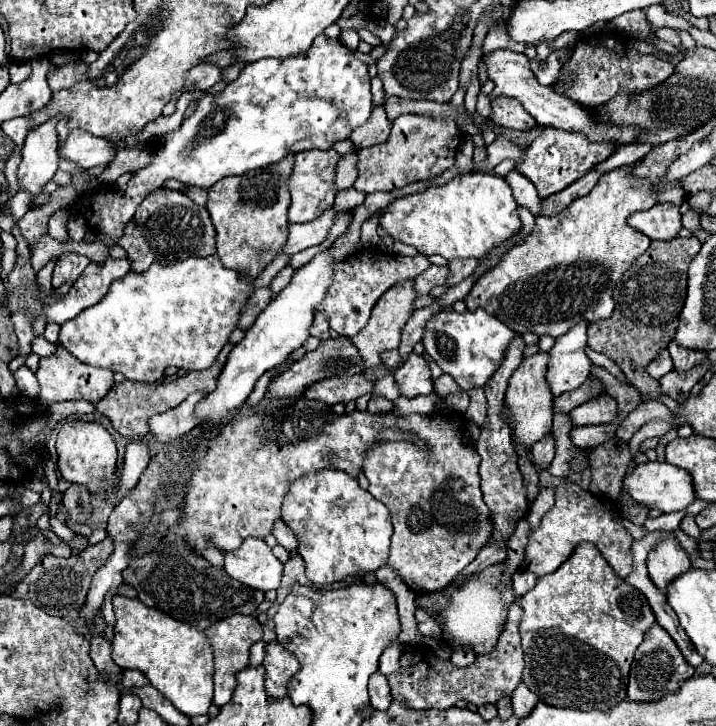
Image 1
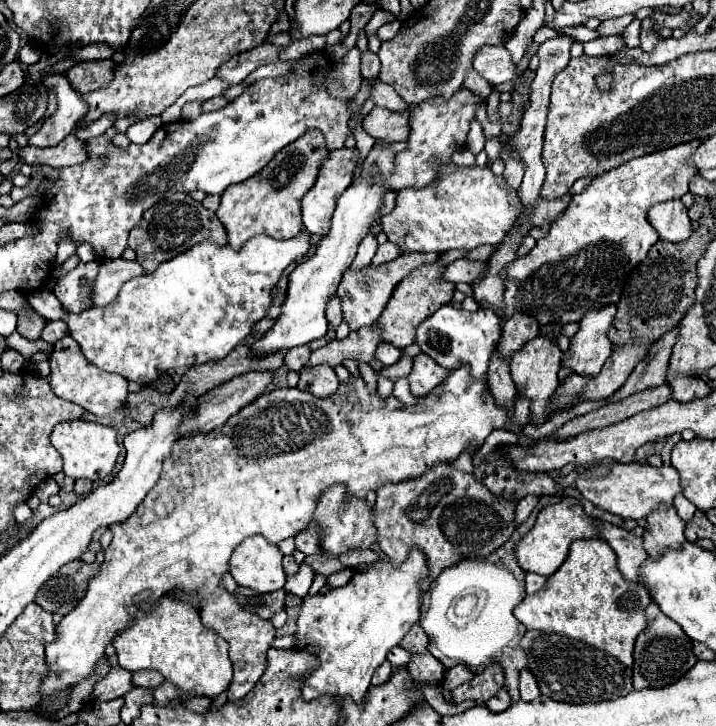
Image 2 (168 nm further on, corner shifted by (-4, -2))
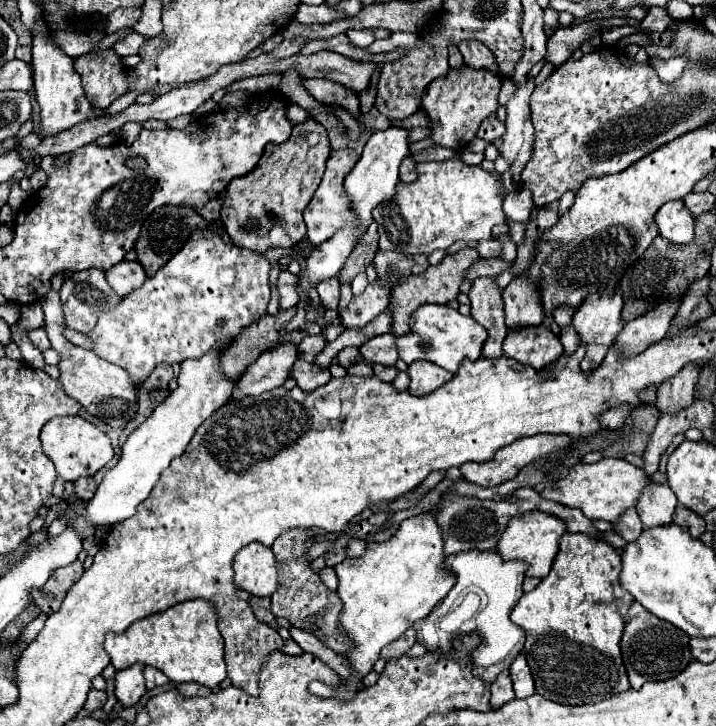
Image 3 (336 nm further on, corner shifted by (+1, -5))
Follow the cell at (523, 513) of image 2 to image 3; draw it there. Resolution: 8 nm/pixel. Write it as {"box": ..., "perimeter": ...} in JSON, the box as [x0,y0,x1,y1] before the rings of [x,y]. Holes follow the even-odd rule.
{"box":[541,458,653,522],"perimeter":[[[603,458],[595,464],[573,466],[563,480],[559,480],[551,488],[545,488],[541,496],[545,500],[555,500],[559,504],[579,508],[591,520],[615,522],[623,512],[637,506],[643,488],[649,484],[653,484],[651,478],[641,468],[633,466],[631,462],[623,458]]]}

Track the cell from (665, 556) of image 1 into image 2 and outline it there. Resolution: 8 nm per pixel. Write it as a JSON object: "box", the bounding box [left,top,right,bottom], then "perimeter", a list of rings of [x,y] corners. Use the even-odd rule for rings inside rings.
{"box":[646,505,686,557],"perimeter":[[[658,505],[658,509],[650,511],[650,517],[646,517],[646,553],[658,557],[668,547],[680,547],[686,541],[684,525],[686,523],[680,519],[674,505]]]}

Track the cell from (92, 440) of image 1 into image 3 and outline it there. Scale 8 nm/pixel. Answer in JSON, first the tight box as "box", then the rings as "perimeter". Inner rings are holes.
{"box":[41,416,113,482],"perimeter":[[[63,416],[49,420],[41,430],[41,442],[43,452],[55,464],[57,474],[69,482],[75,482],[81,476],[95,476],[95,472],[101,470],[113,458],[113,446],[107,434],[91,422],[83,420],[81,416]]]}

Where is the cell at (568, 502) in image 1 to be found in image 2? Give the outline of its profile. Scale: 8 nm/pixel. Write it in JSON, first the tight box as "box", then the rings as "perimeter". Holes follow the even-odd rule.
{"box":[516,497,598,577],"perimeter":[[[566,497],[564,501],[556,503],[556,505],[546,505],[538,517],[534,527],[516,543],[516,559],[518,565],[528,573],[538,573],[544,577],[550,577],[568,557],[568,547],[574,539],[590,539],[590,537],[598,537],[598,529],[594,529],[596,525],[592,523],[592,519],[584,513],[582,505],[572,499]]]}

